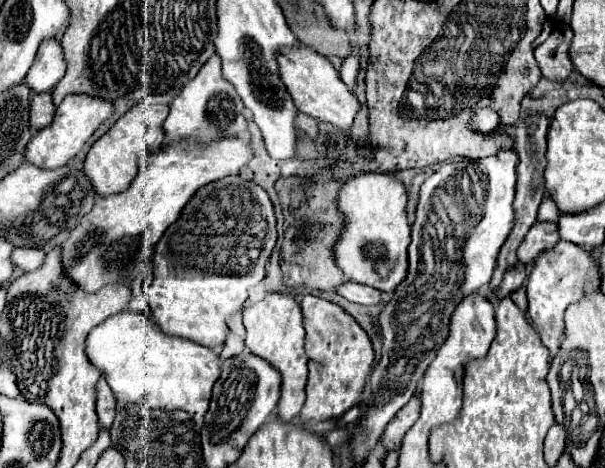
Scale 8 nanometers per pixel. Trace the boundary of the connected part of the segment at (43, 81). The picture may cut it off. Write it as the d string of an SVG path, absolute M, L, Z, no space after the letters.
M44 41L36 53L34 65L26 73L24 83L32 93L48 93L64 77L66 63L62 57L60 41Z

